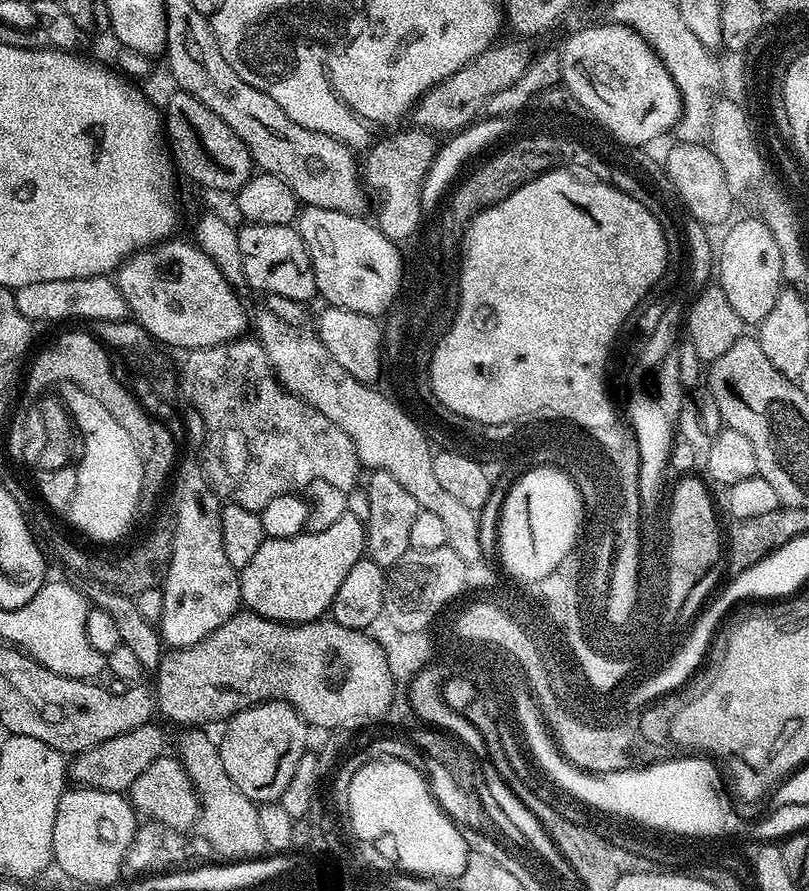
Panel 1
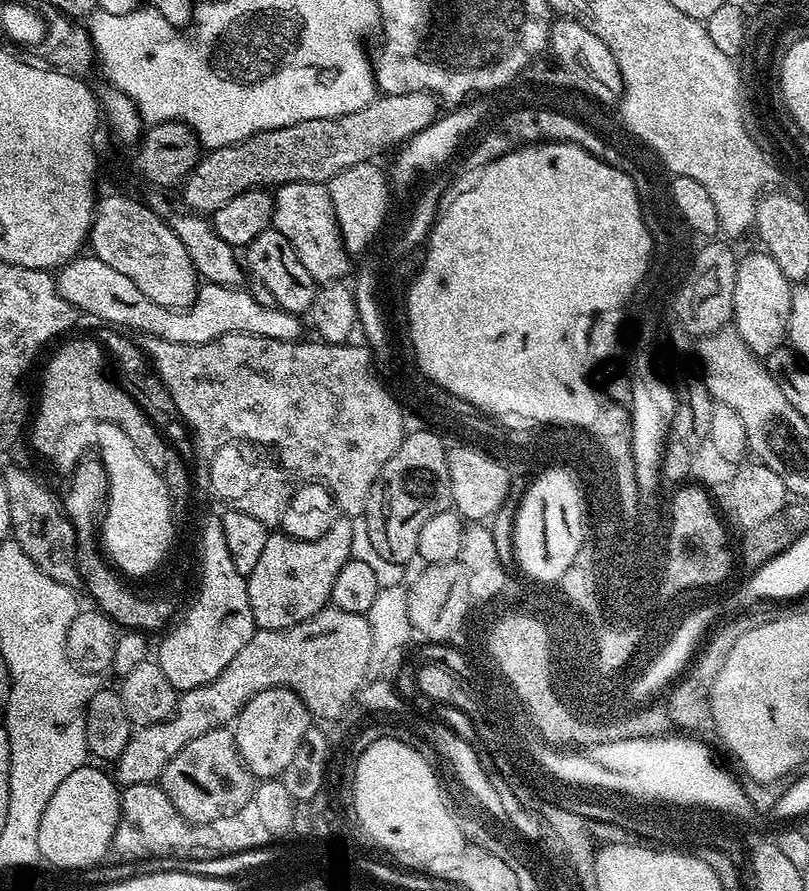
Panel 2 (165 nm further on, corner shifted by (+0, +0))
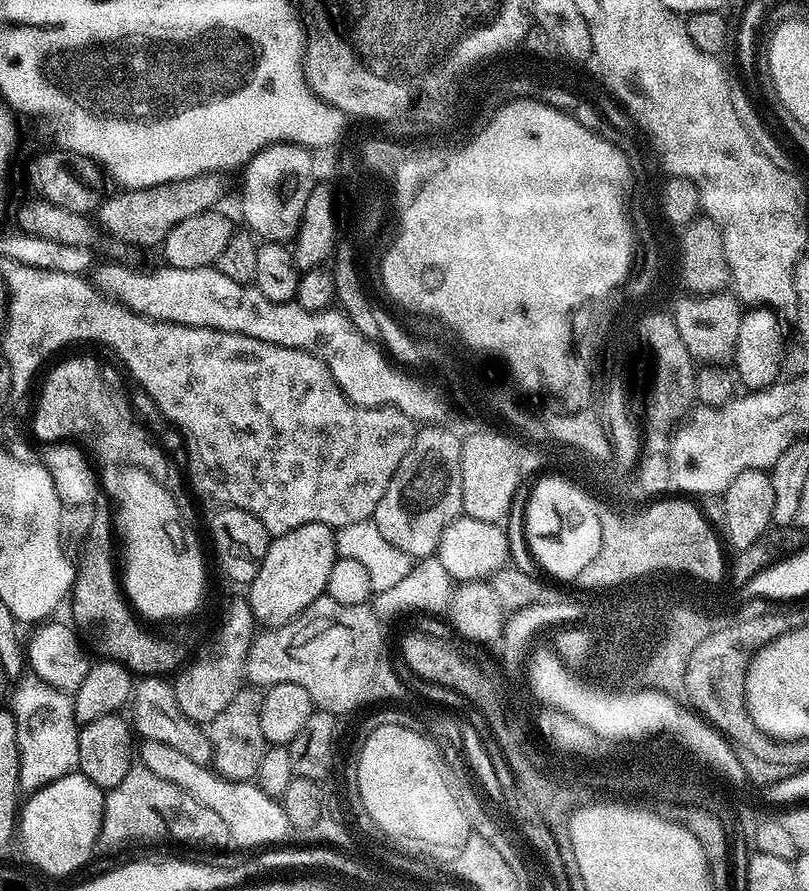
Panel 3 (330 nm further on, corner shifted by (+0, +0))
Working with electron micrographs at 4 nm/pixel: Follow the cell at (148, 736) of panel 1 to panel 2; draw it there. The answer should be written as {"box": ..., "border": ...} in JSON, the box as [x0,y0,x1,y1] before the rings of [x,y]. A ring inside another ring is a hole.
{"box":[114,607,372,785],"border":[[[326,607],[306,622],[283,628],[277,632],[257,630],[238,650],[234,662],[206,686],[179,693],[178,707],[163,724],[136,728],[128,740],[126,750],[115,760],[114,776],[121,785],[151,784],[159,781],[167,766],[186,746],[206,730],[235,721],[241,710],[262,690],[289,688],[299,696],[308,711],[316,708],[325,715],[336,715],[351,696],[365,660],[368,659],[369,635],[372,627],[363,612],[347,612]]]}

